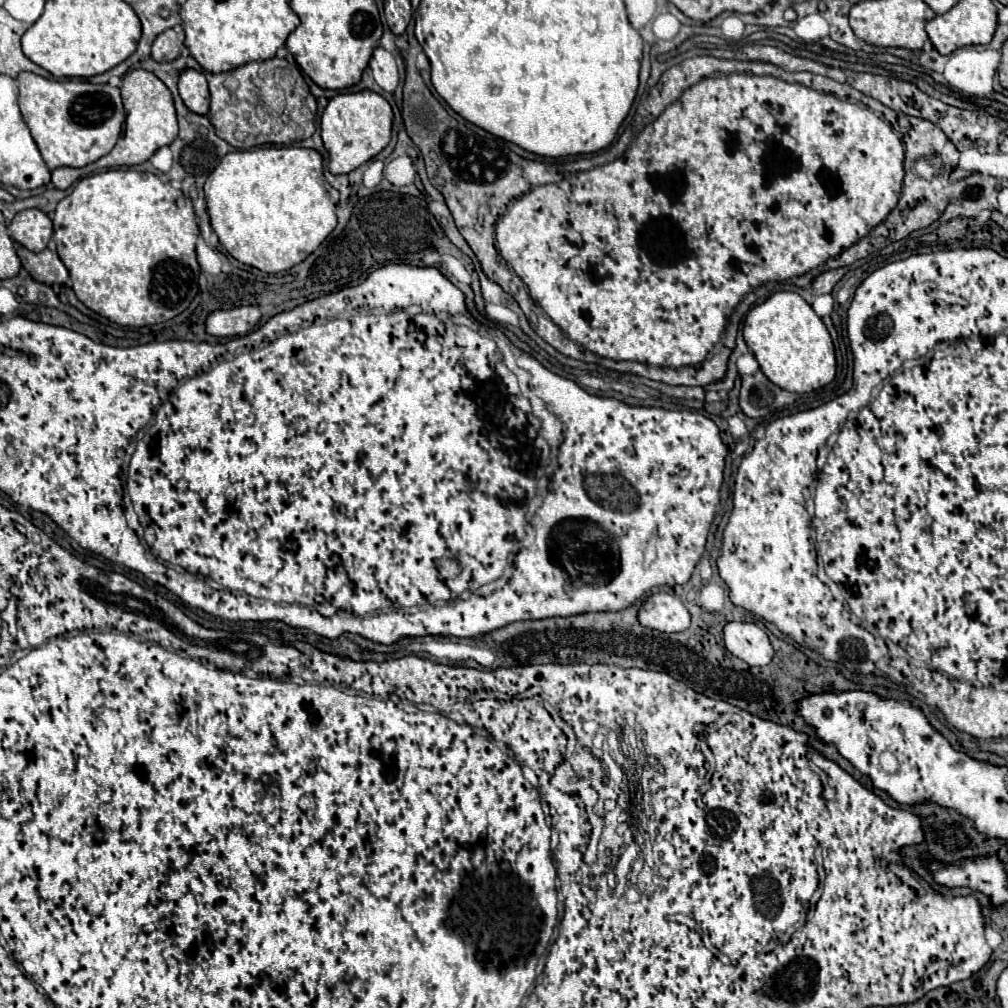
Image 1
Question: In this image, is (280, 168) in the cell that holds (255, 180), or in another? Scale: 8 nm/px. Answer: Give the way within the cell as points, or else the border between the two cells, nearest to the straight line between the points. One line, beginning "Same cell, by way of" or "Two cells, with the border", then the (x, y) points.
Same cell, by way of (267, 171)

